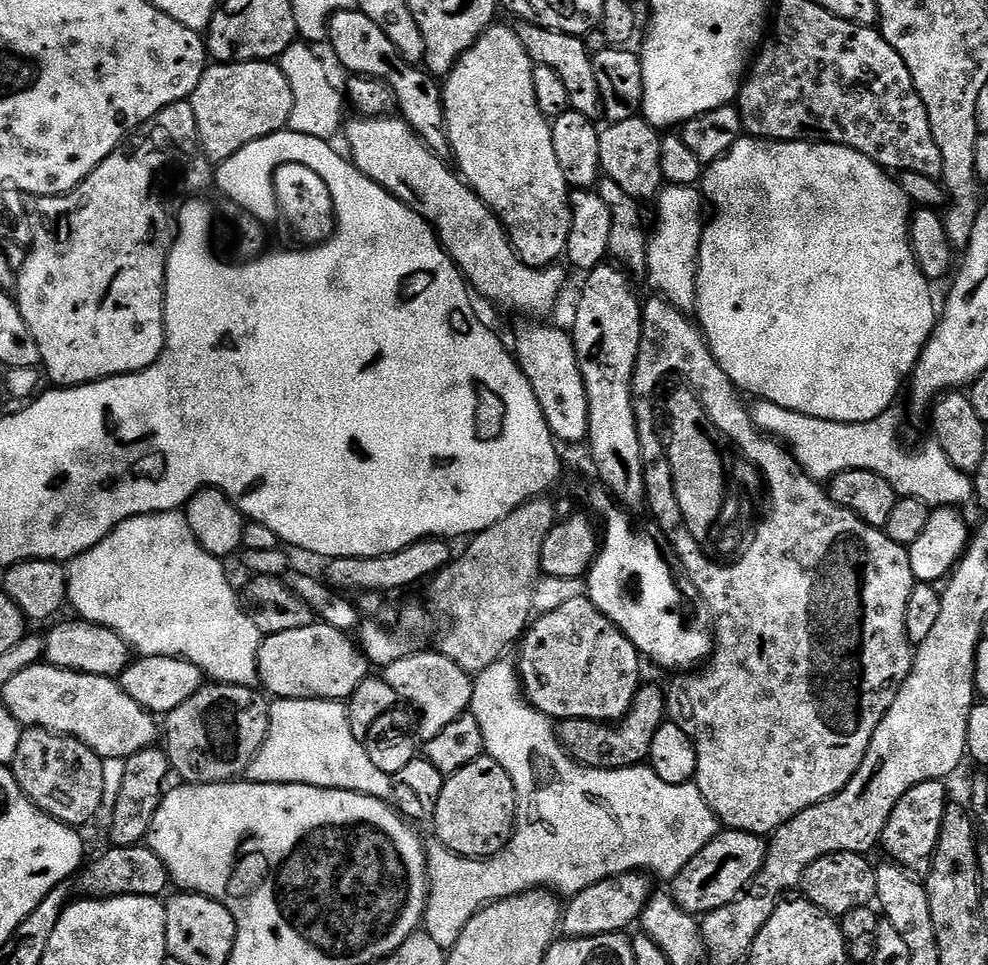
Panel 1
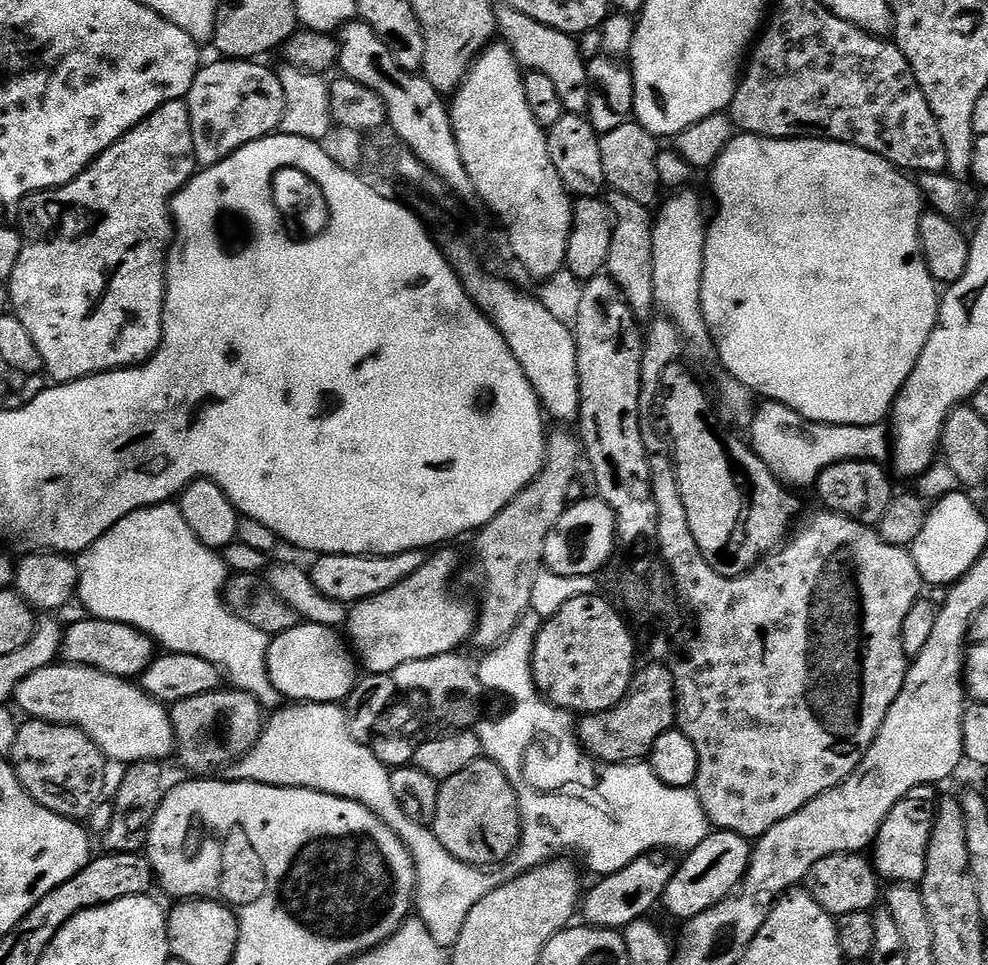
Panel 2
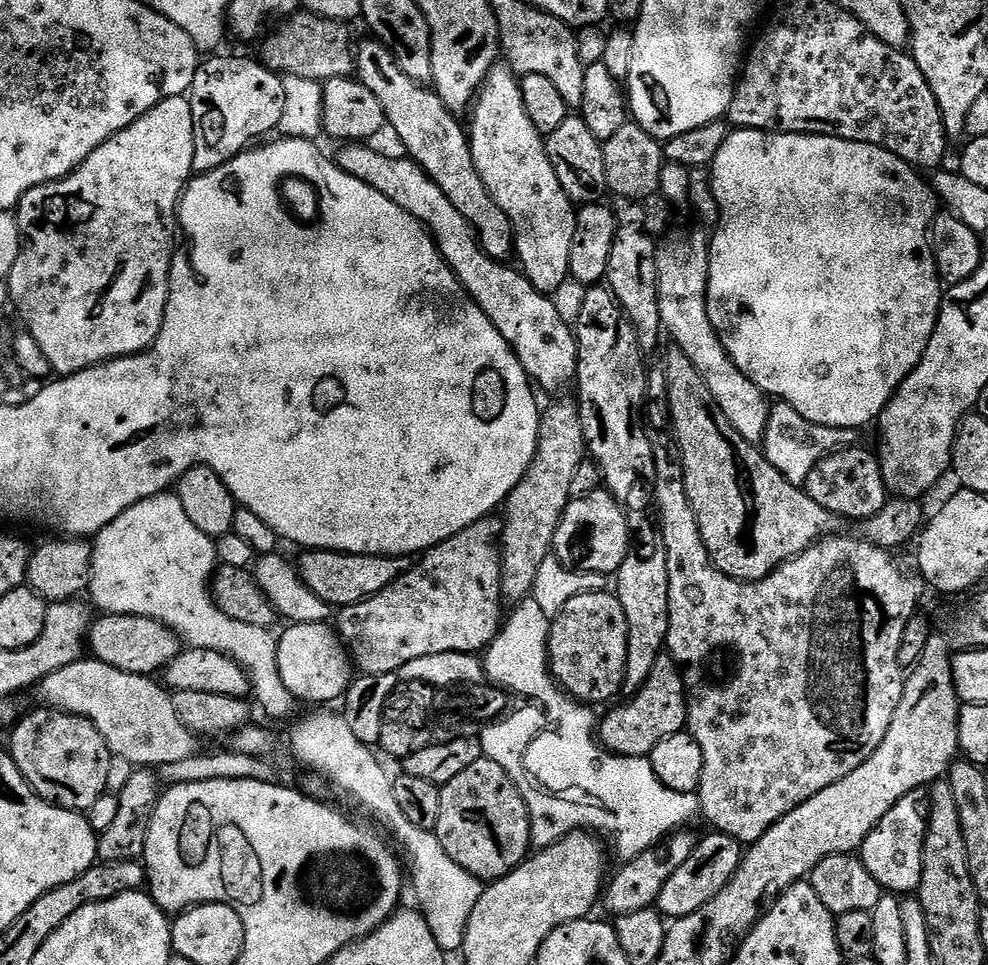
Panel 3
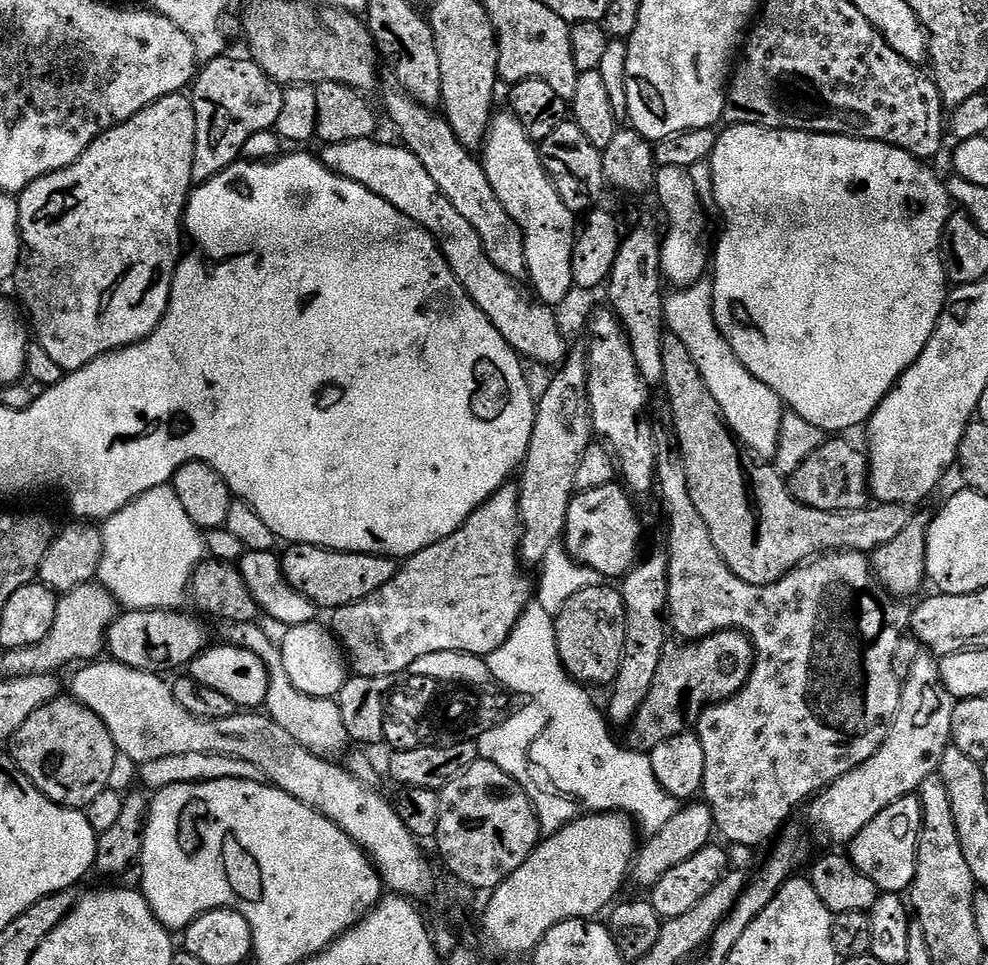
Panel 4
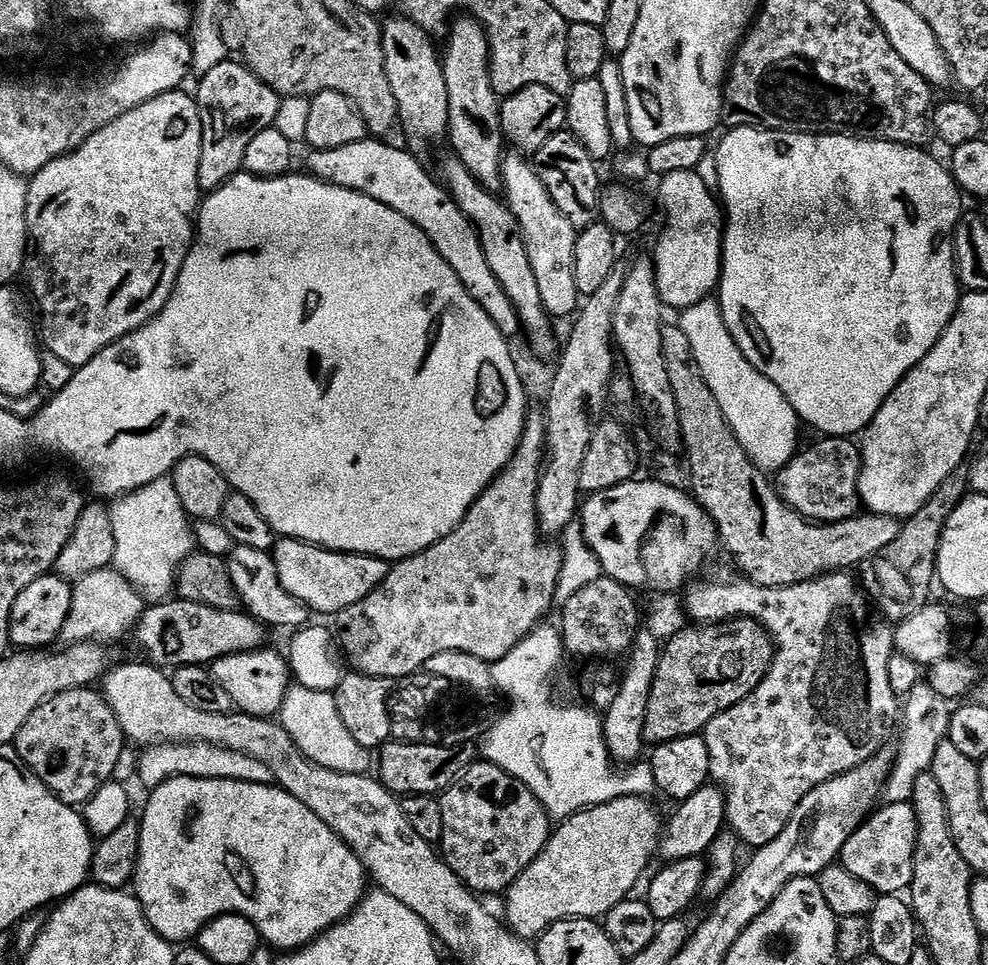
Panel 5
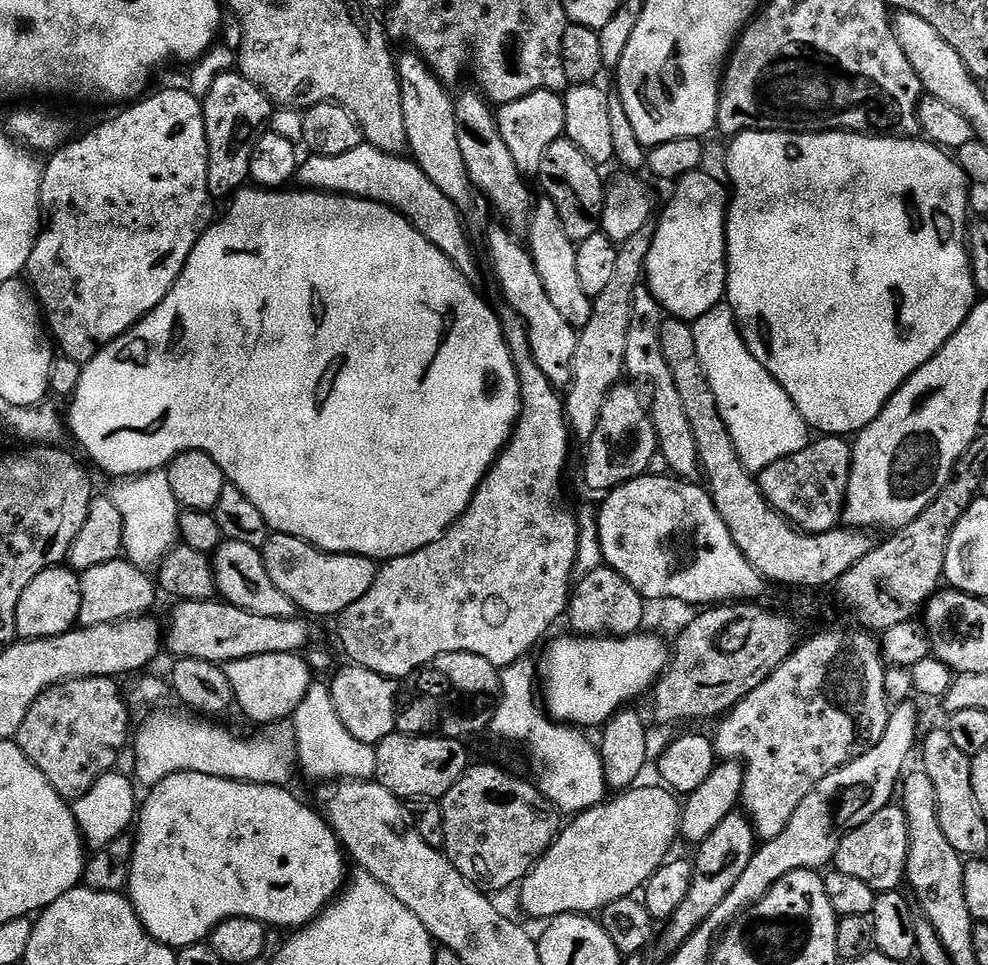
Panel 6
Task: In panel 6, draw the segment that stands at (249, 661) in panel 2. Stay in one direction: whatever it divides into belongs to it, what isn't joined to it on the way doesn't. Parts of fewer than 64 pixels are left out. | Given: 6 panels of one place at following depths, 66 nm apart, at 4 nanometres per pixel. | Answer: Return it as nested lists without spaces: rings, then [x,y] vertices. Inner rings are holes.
[[[167,471],[147,472],[141,476],[129,476],[115,481],[110,489],[114,506],[122,514],[124,527],[123,555],[138,568],[152,570],[168,555],[171,548],[180,540],[181,506],[170,490],[170,478]],[[313,683],[312,689],[302,698],[296,715],[291,717],[296,732],[296,758],[299,767],[315,782],[341,780],[372,780],[376,774],[376,749],[366,742],[358,742],[338,718],[334,698],[327,683]]]

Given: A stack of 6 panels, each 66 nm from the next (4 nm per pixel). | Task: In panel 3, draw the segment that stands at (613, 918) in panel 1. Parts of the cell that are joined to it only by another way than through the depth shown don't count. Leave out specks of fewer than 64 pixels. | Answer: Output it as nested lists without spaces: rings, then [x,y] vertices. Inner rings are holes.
[[[681,830],[664,837],[652,848],[647,848],[645,852],[638,854],[638,858],[627,861],[617,870],[616,877],[607,881],[602,892],[602,908],[604,904],[609,917],[615,918],[653,907],[658,894],[662,894],[662,886],[666,886],[666,878],[670,878],[670,874],[674,874],[678,866],[684,865],[690,854],[694,854],[697,843],[698,836],[692,830]]]

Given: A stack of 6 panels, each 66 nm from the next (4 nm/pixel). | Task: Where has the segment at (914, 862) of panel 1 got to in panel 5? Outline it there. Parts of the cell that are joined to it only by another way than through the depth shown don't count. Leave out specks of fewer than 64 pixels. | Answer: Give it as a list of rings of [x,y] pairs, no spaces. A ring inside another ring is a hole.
[[[885,803],[856,827],[850,838],[846,838],[846,846],[842,846],[840,851],[839,863],[850,870],[850,874],[862,878],[862,882],[867,882],[878,894],[894,896],[912,887],[917,838],[918,818],[911,803]]]

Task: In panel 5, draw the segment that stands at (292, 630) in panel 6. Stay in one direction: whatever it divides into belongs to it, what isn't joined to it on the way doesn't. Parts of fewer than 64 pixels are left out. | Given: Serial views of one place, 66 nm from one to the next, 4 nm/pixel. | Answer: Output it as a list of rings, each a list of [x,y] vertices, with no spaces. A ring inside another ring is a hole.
[[[168,598],[163,602],[153,603],[145,607],[140,620],[135,626],[136,644],[144,651],[143,659],[149,664],[155,664],[161,670],[175,670],[186,666],[210,666],[218,658],[229,656],[232,652],[255,652],[263,649],[265,625],[249,616],[243,610],[214,610],[210,606],[202,606],[198,602],[186,602],[179,598]]]

